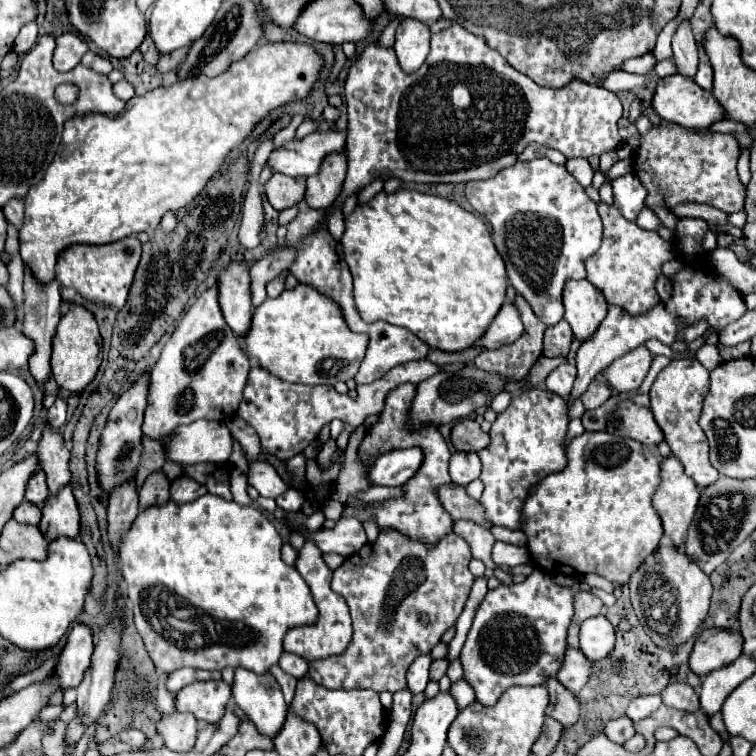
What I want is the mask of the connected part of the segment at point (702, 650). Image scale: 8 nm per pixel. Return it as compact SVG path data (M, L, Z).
M706 629L698 635L690 653L690 669L704 677L710 671L722 669L742 655L744 639L730 629Z

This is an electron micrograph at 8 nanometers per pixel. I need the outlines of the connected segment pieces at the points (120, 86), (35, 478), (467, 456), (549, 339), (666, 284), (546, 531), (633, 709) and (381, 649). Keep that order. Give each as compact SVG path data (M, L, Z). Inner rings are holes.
M118 81L118 83L114 83L114 93L116 93L116 97L118 99L122 99L122 101L128 101L128 99L132 99L134 97L134 87L128 83L128 81Z
M38 469L30 479L28 479L28 489L26 489L26 501L34 505L42 505L44 499L48 497L48 487L46 487L46 477L44 471Z
M456 451L450 457L450 477L458 485L468 485L480 475L480 457L478 453L460 453Z
M566 321L548 327L544 333L544 357L568 357L572 337L572 327Z
M662 274L658 277L656 281L656 291L658 295L660 295L662 301L666 301L671 296L672 290L672 281L671 279L667 280L667 278Z
M584 431L582 435L574 437L568 443L568 465L566 465L566 469L560 471L560 473L552 473L550 477L542 479L540 485L536 485L530 491L530 495L528 495L526 503L524 503L522 531L528 535L528 551L534 557L536 565L540 569L544 569L546 573L550 573L550 575L556 575L556 573L566 573L566 575L596 573L600 577L606 577L608 581L618 581L620 585L626 585L628 577L632 577L632 573L636 573L636 569L644 563L644 557L652 555L658 549L662 533L664 533L662 523L660 523L660 515L656 515L656 509L652 505L652 493L658 489L658 483L660 483L660 457L648 445L632 441L632 439L624 439L624 437L606 433L606 431L604 433L588 433L588 431Z
M644 695L644 697L636 697L628 709L626 709L626 715L636 723L648 715L652 715L658 707L662 705L662 699L660 695Z
M386 531L380 533L376 543L364 545L364 549L356 551L352 557L346 557L344 563L334 571L332 589L342 595L350 607L354 639L348 649L338 657L328 657L310 663L312 679L328 689L372 689L372 691L396 691L392 687L406 689L406 671L418 655L430 653L432 647L440 641L440 637L456 625L466 599L470 595L470 587L474 583L474 575L468 571L468 563L472 559L470 545L456 533L448 533L438 545L428 547L400 533ZM418 613L428 615L428 623L422 625Z

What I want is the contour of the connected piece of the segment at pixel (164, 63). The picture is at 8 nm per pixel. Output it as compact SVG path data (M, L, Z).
M182 47L182 49L176 49L176 51L168 53L168 55L162 55L162 57L158 59L156 69L158 69L162 75L168 73L168 71L172 71L172 69L176 69L176 67L184 61L186 53L188 53L188 47Z

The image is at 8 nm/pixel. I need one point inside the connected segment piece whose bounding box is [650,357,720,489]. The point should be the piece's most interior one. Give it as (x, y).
(676, 397)

